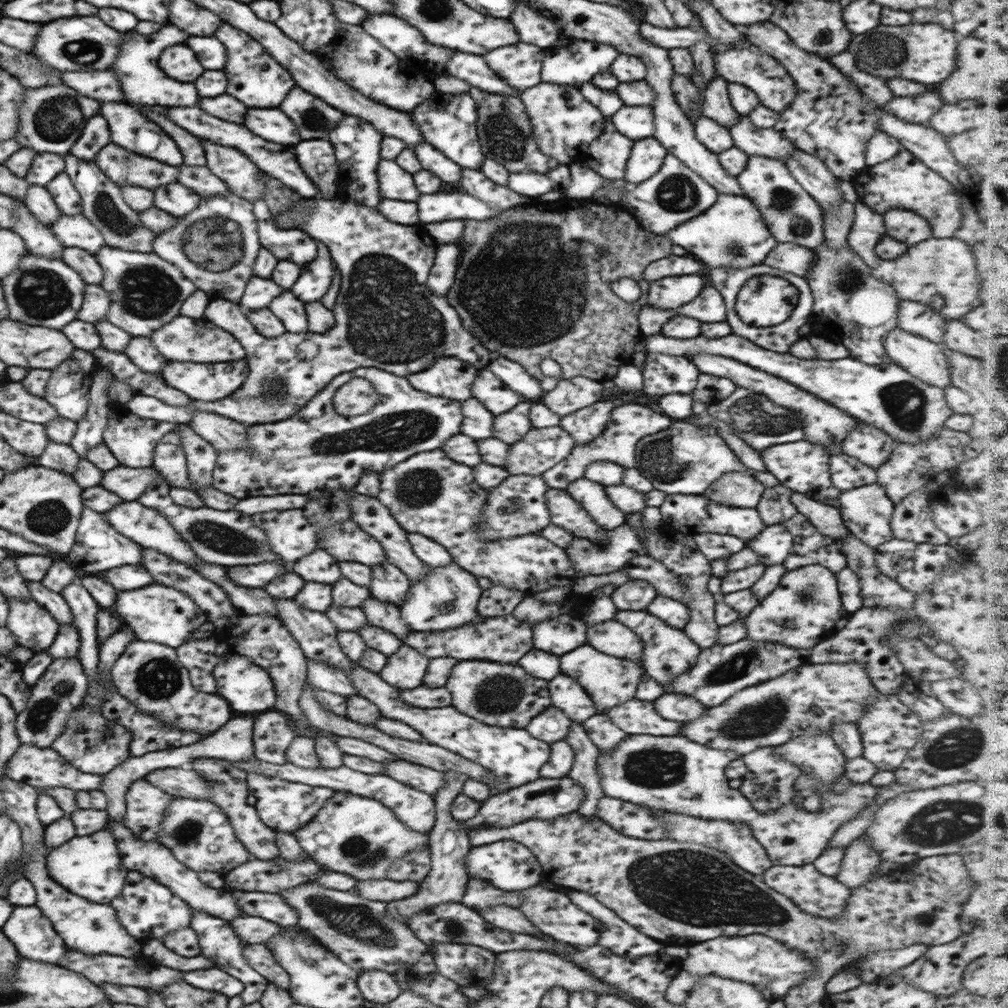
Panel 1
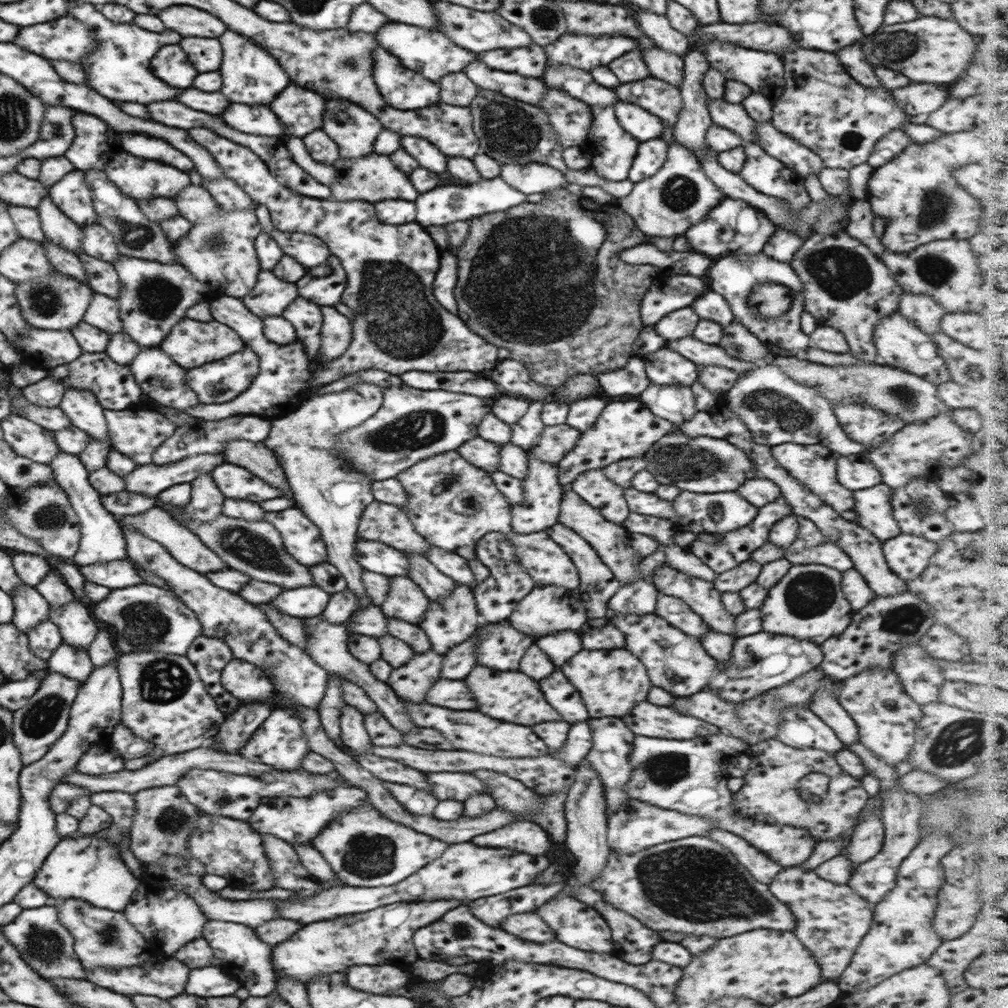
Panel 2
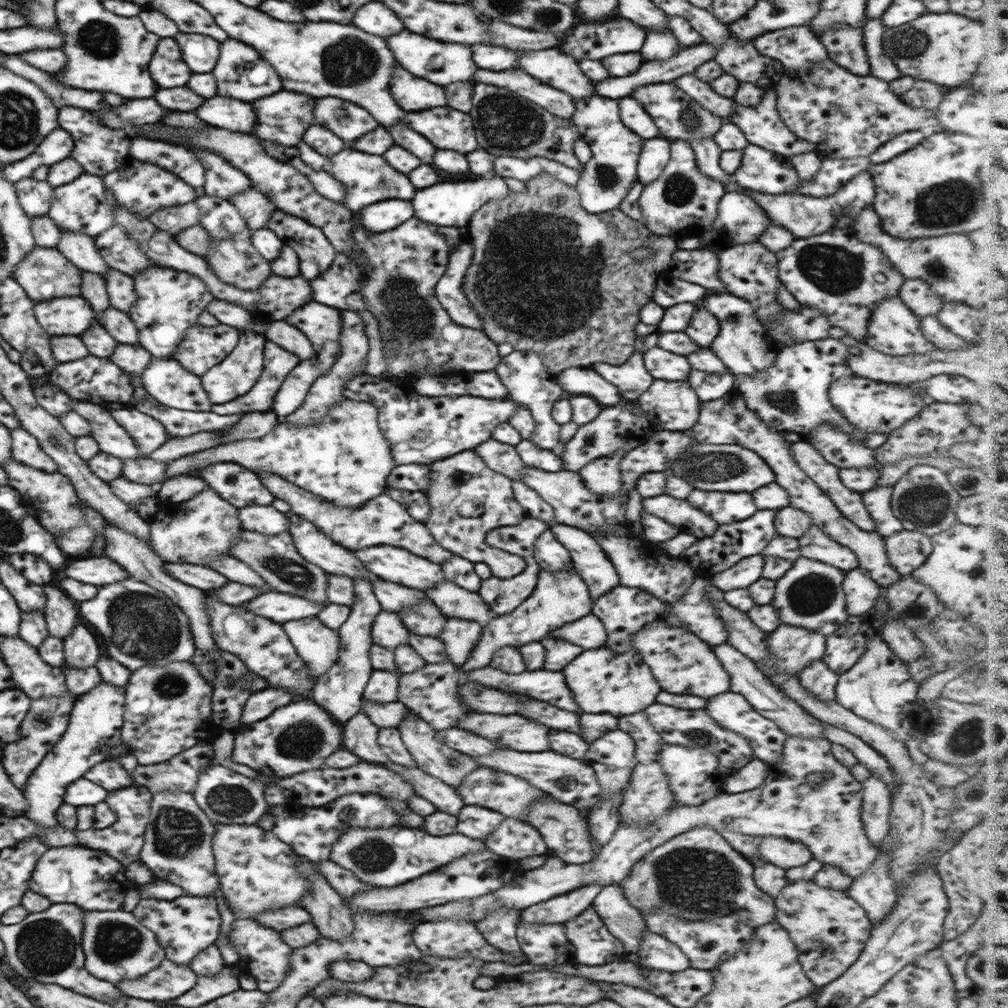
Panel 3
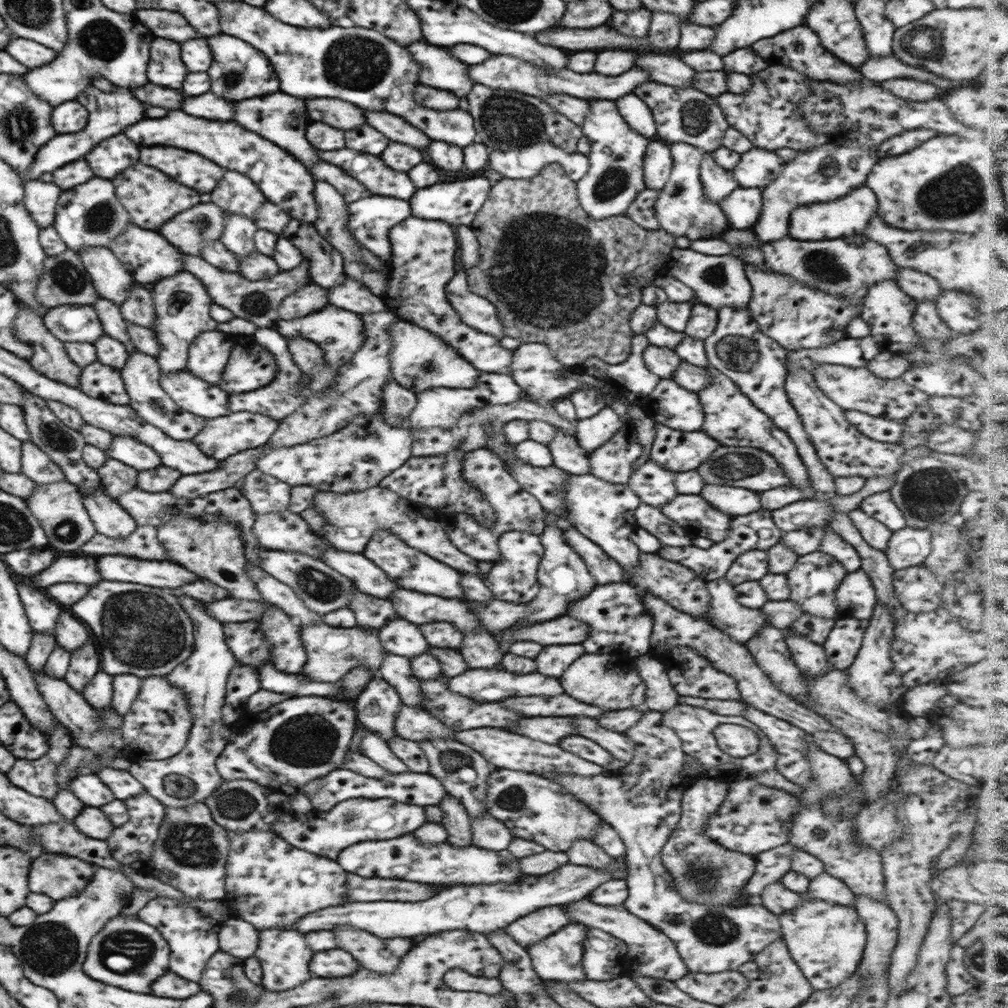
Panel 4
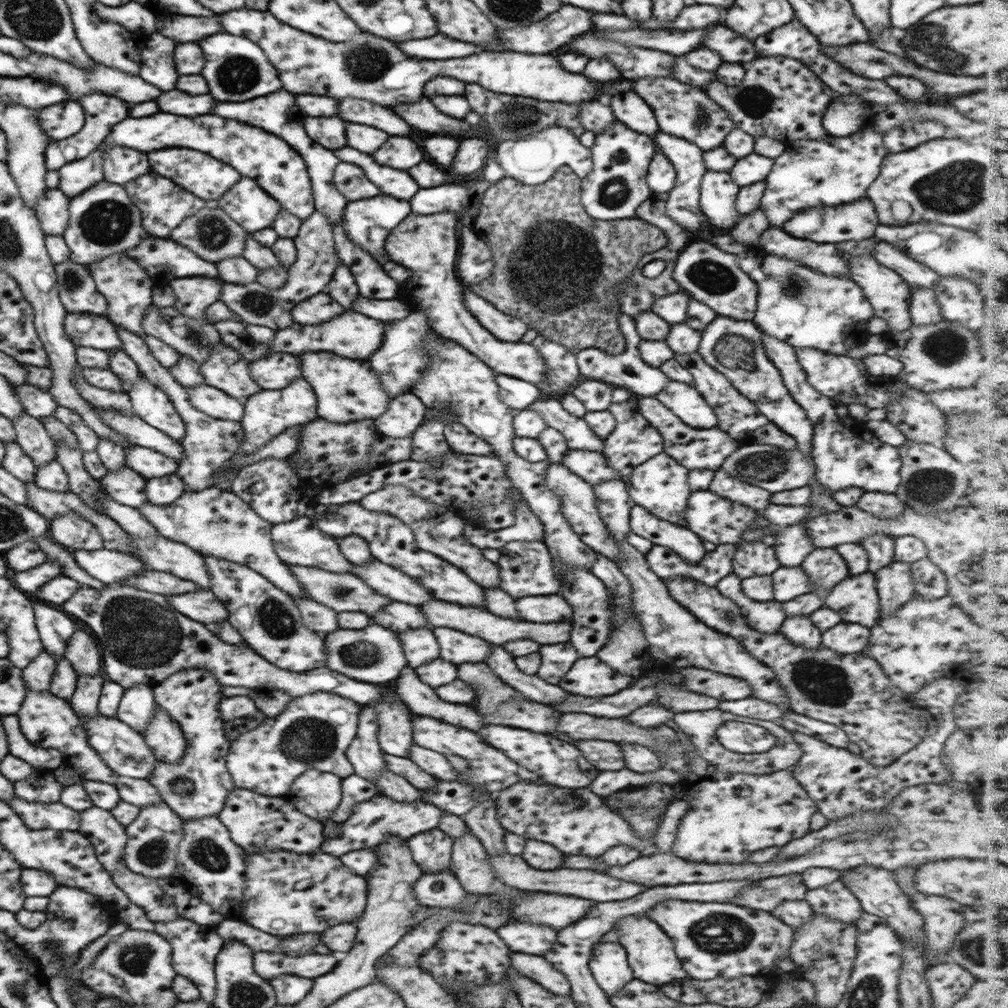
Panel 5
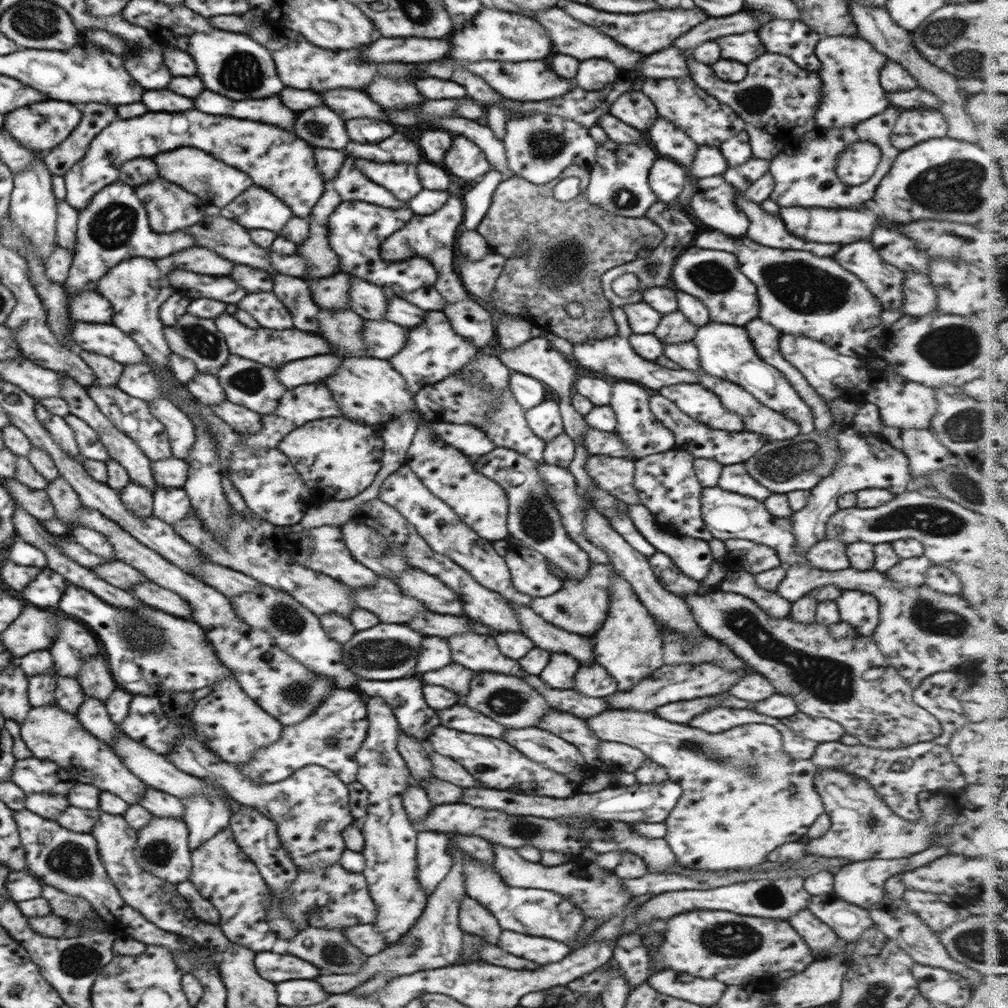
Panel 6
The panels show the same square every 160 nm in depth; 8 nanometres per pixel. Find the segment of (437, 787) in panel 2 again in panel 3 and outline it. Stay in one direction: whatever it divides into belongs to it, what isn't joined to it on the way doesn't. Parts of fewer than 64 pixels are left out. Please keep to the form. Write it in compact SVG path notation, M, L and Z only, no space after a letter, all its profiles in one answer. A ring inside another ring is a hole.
M480 767L468 773L463 781L455 788L455 791L463 798L466 805L478 805L491 808L508 818L522 820L523 810L540 797L545 797L545 792L538 790L528 780L496 770L495 768Z

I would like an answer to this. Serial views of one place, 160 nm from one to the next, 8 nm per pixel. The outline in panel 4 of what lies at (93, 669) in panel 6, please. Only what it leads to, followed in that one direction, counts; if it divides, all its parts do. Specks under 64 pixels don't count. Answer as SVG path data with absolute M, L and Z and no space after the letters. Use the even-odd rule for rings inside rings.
M63 607L56 618L55 640L57 645L69 653L76 652L92 640L90 631L68 609Z

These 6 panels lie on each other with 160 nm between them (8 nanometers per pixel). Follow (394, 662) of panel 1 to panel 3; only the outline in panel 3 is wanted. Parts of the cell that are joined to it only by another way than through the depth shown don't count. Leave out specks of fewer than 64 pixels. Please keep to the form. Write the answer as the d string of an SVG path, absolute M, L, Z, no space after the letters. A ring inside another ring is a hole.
M426 663L422 668L402 673L399 676L397 697L398 701L404 704L412 713L417 715L421 720L430 724L436 731L456 728L458 718L470 714L468 704L463 704L457 686L463 682L466 674L458 669L454 663Z

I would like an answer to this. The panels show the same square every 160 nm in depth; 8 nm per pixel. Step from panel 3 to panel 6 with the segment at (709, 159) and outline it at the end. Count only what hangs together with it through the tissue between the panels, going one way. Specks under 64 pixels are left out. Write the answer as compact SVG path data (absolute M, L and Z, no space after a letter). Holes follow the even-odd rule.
M718 175L696 179L695 187L697 191L689 205L697 219L727 236L746 236L749 218L736 204L735 186Z

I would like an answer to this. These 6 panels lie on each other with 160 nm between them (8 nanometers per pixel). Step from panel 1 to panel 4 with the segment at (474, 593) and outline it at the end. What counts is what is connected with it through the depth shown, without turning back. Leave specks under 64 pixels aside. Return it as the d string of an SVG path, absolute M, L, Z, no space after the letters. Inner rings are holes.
M484 629L464 631L462 648L458 651L470 669L483 669L496 667L504 669L502 658L504 653L499 642L492 638Z

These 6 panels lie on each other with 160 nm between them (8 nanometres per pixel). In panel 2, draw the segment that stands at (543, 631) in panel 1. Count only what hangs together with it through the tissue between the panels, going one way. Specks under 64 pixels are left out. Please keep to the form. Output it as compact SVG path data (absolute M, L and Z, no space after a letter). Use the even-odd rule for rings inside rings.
M565 630L553 632L548 636L535 640L536 645L544 652L556 666L564 664L583 650L578 631Z

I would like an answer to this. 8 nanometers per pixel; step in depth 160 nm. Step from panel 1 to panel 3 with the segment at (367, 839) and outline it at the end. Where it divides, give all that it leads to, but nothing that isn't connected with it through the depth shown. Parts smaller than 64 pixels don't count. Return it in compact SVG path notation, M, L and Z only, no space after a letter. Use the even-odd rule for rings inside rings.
M392 825L388 828L351 828L343 832L332 845L330 861L352 872L360 882L376 887L395 887L474 852L490 850L481 840L462 833L432 836L422 828Z

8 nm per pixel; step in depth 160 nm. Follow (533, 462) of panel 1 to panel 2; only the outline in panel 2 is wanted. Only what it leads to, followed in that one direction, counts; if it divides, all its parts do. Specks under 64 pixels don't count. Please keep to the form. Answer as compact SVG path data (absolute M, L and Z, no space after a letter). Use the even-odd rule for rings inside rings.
M566 423L545 426L537 441L526 450L527 458L529 454L529 456L535 456L544 462L557 464L567 452L574 448L580 435L579 430L573 429Z

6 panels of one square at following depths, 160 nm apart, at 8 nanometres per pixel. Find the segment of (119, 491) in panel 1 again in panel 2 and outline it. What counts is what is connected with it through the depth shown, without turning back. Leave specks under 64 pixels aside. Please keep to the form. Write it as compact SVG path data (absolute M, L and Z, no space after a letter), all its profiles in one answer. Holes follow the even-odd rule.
M221 452L196 454L164 465L155 465L153 462L138 465L123 476L123 481L128 492L157 496L165 488L190 482L202 473L211 472L216 465L224 463L225 456Z

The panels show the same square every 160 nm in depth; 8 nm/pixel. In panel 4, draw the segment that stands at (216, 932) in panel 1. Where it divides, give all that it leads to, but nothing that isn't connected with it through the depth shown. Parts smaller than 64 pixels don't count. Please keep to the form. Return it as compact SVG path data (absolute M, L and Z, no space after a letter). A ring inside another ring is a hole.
M281 928L258 930L258 948L254 951L262 967L261 985L265 990L282 992L295 986L304 984L312 978L309 962L313 957L313 950L306 944L304 935L297 930L282 930Z

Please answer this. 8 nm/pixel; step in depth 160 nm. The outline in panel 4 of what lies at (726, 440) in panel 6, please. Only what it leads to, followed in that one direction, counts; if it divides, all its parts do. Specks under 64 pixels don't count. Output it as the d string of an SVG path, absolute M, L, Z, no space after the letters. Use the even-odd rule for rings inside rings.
M655 422L655 439L649 461L674 473L694 470L720 446L705 432L682 432Z

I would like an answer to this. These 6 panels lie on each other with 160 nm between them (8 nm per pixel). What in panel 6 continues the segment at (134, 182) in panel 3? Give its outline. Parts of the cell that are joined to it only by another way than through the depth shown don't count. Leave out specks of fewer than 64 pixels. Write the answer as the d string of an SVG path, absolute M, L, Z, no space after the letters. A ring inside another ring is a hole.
M157 178L156 180L138 185L135 187L138 200L146 209L151 230L156 233L172 233L176 230L186 229L205 217L208 203L204 199L184 190L181 186L166 180Z

